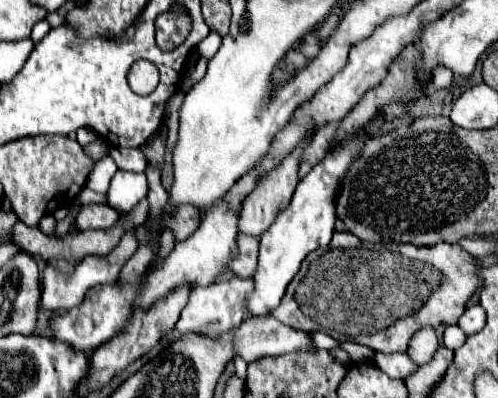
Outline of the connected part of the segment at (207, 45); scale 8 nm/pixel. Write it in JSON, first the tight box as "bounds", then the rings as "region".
{"bounds":[197,33,221,59],"region":[[[211,33],[207,39],[203,39],[197,45],[197,57],[199,59],[211,59],[217,53],[219,45],[221,45],[221,37],[217,33]]]}

